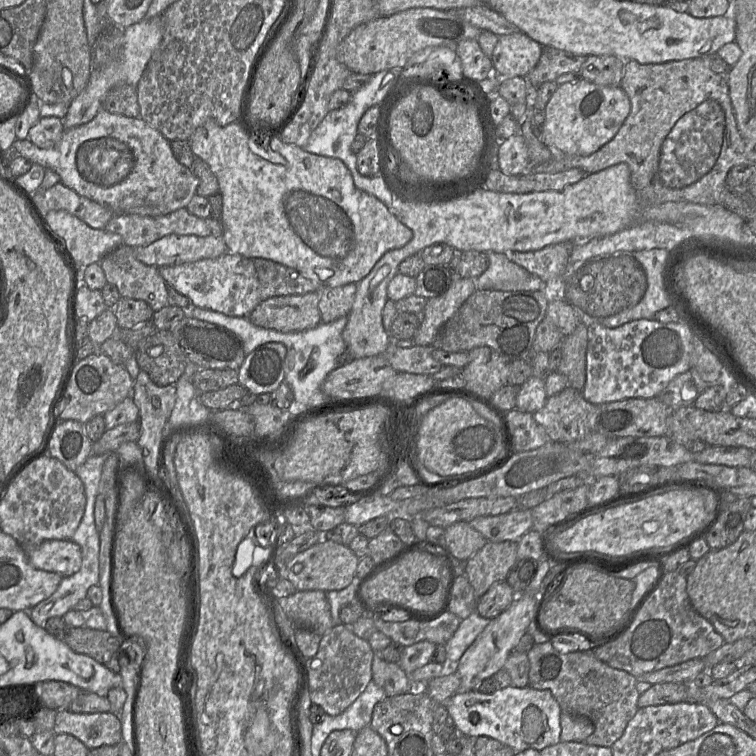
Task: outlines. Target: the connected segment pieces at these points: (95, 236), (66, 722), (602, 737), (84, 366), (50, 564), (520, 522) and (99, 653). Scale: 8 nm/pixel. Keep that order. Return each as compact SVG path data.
M52 210L45 216L52 230L64 239L81 269L100 263L104 256L124 243L121 235L94 229L65 210Z
M57 710L54 733L70 734L89 750L104 745L116 745L122 740L119 717L112 712L74 713Z
M551 640L535 644L527 655L530 664L528 686L550 691L560 705L561 712L585 716L593 722L594 732L582 743L611 748L638 710L640 694L636 690L637 678L600 661L592 650L560 653L553 647Z
M96 352L77 361L59 409L59 420L86 423L96 415L104 415L127 397L133 398L134 379L124 365L114 363L107 355Z
M46 540L37 546L22 546L37 569L70 576L82 565L81 547L72 540Z
M513 509L496 516L476 517L468 523L489 542L518 542L532 529L533 516L531 510Z
M66 624L63 641L73 651L93 658L114 673L120 672L121 641L109 631Z

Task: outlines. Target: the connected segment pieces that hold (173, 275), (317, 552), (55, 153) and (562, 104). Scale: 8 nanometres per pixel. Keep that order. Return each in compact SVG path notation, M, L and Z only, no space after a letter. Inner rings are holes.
M228 252L217 258L158 268L167 286L172 286L179 293L187 296L196 307L228 316L248 317L262 301L253 259L240 254Z
M327 537L305 551L295 555L287 565L287 579L297 591L320 590L323 592L342 590L355 578L359 558L348 546L336 543Z
M101 108L88 123L65 129L61 141L53 148L41 149L29 139L16 139L13 146L24 158L45 169L51 169L61 177L61 183L79 195L108 207L115 215L136 214L141 216L163 216L186 208L196 194L199 179L190 168L175 158L170 141L141 118L130 118L112 114Z
M580 78L558 85L544 113L543 142L557 154L587 156L610 141L630 112L630 101L618 86L594 84Z

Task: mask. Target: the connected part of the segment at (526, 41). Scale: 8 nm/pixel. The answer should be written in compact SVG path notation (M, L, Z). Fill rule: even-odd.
M521 31L500 35L491 56L493 73L500 78L526 77L536 66L542 48Z

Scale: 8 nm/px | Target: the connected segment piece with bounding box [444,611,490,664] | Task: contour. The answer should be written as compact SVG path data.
M476 611L471 613L467 618L463 619L459 624L457 630L451 639L444 645L447 655L448 664L457 664L464 652L475 641L477 636L485 629L489 624L490 619L481 617Z

